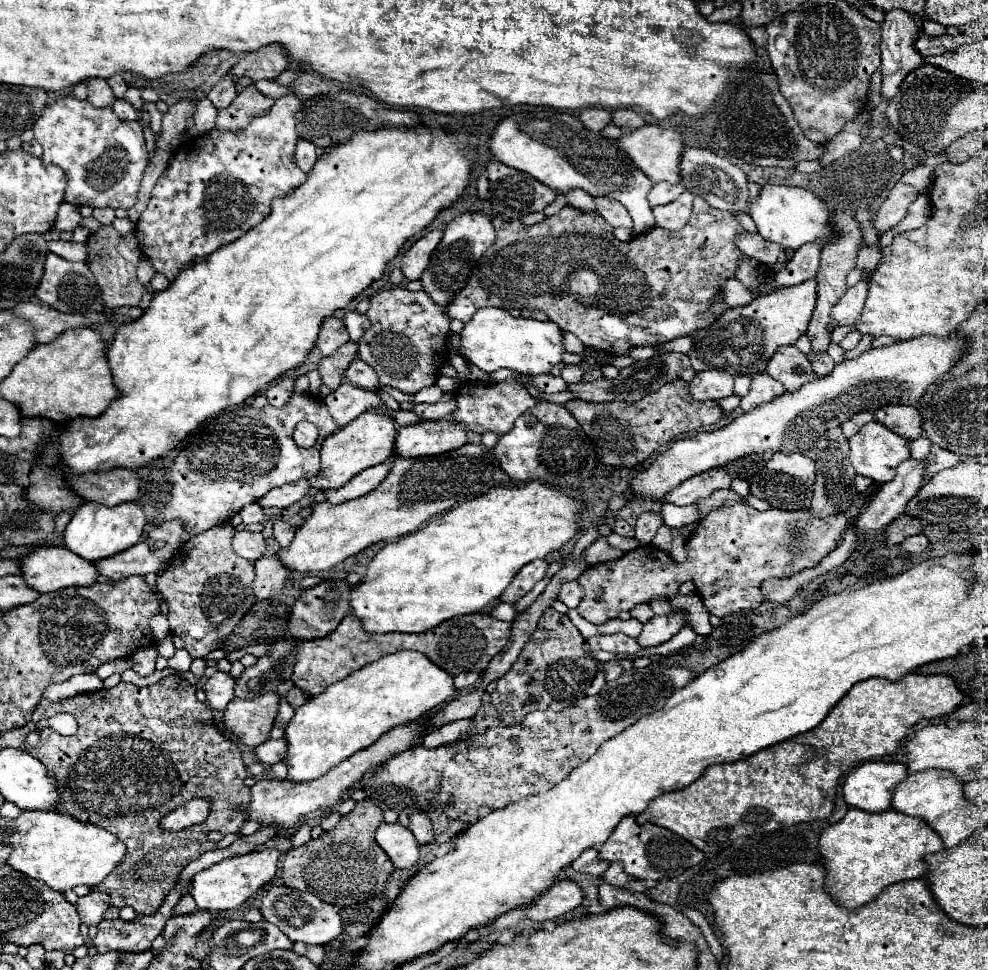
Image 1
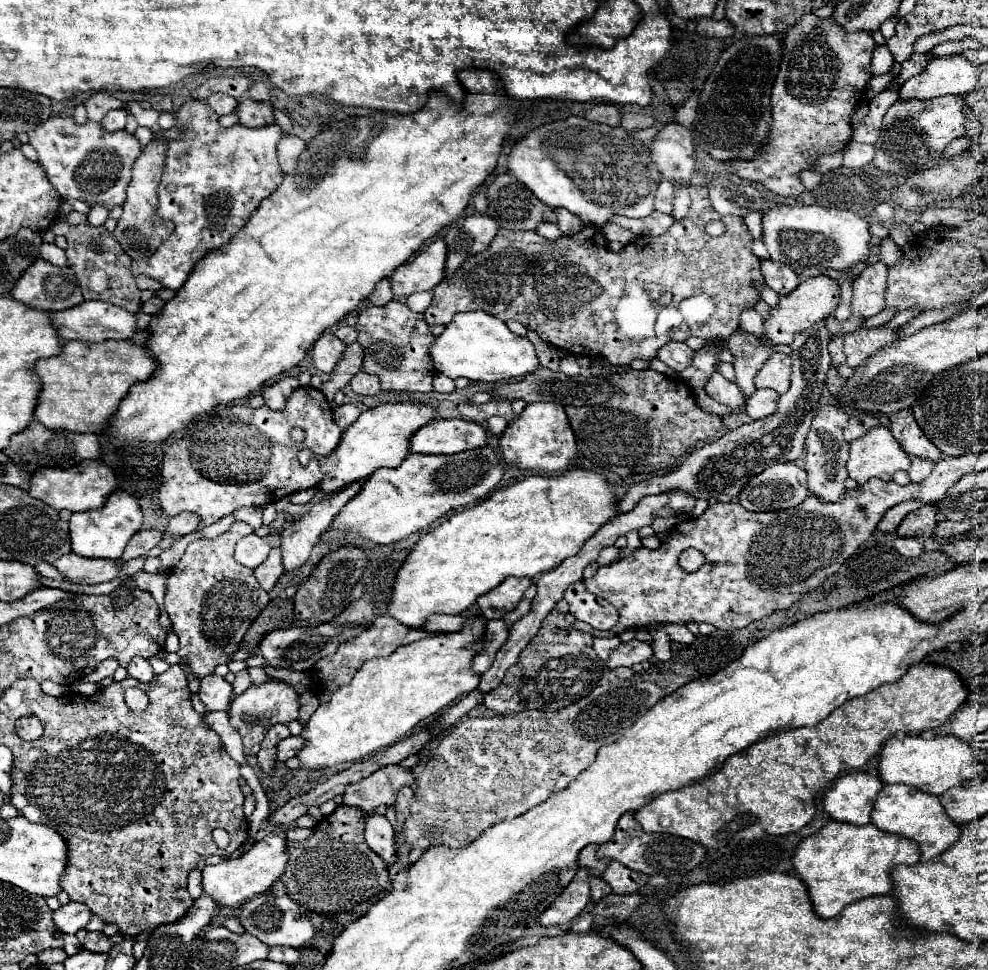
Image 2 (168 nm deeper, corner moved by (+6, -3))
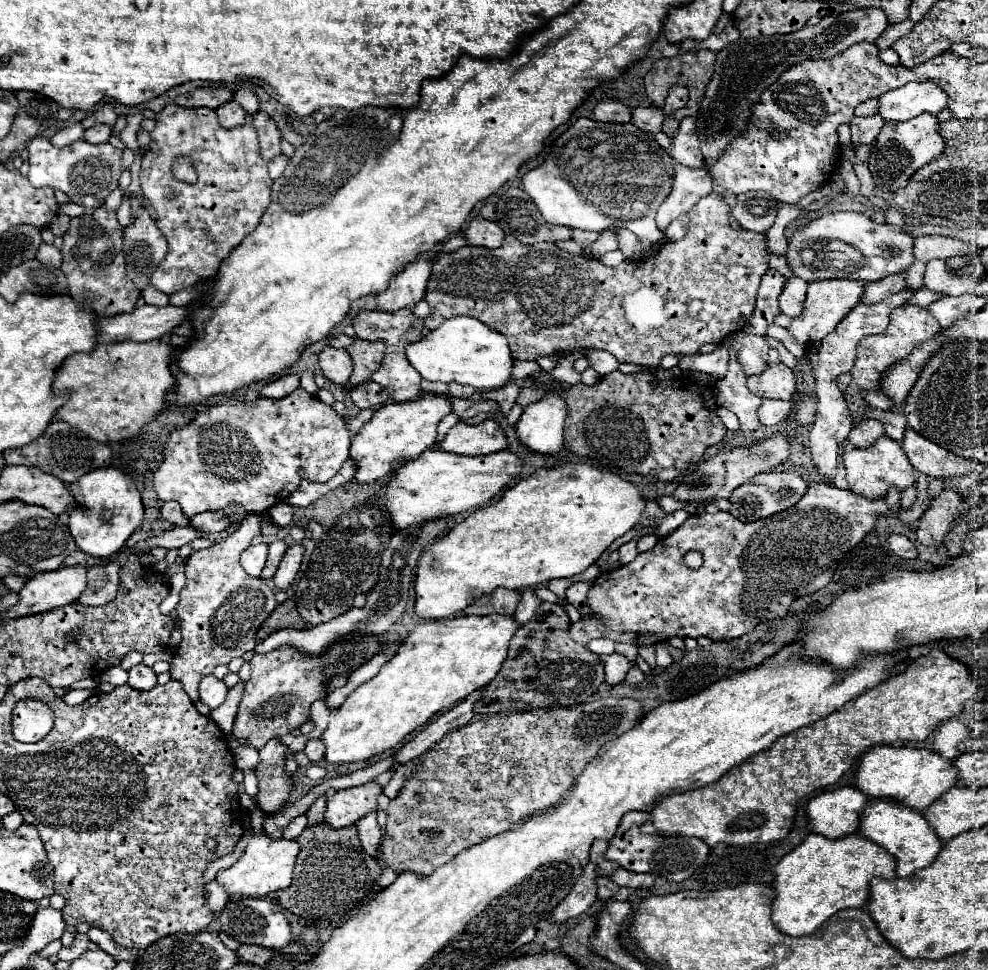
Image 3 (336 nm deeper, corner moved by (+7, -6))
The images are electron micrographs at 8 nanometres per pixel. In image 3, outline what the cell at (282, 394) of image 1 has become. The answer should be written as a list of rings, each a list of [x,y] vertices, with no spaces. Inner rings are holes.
[[[288,374],[288,376],[282,376],[282,378],[274,380],[274,382],[268,382],[268,384],[260,390],[260,394],[262,394],[264,398],[274,398],[274,400],[278,400],[278,398],[284,398],[284,396],[292,394],[298,386],[300,386],[300,378],[298,378],[296,374]]]

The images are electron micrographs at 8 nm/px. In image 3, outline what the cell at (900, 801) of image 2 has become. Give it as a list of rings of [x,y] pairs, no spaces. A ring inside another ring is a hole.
[[[870,798],[866,804],[866,810],[862,812],[858,830],[868,840],[876,842],[878,846],[886,848],[892,856],[896,856],[896,872],[900,878],[910,876],[916,870],[930,866],[942,848],[942,840],[938,838],[934,828],[928,824],[928,820],[922,816],[922,812],[914,810],[906,804],[900,806],[900,802],[896,802],[896,800]]]

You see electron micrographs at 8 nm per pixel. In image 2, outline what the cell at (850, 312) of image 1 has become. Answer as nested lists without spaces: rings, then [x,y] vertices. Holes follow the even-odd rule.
[[[873,261],[857,277],[853,285],[853,313],[861,317],[873,317],[883,309],[887,289],[887,265]]]

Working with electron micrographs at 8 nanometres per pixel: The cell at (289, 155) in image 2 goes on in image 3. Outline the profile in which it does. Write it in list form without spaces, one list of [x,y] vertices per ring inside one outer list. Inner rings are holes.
[[[284,154],[284,158],[272,158],[270,164],[268,164],[268,170],[270,170],[270,176],[272,178],[278,178],[282,174],[282,170],[288,166],[290,158]]]

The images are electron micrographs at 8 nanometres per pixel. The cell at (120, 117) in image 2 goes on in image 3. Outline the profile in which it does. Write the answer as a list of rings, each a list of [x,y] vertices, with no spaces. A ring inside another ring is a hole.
[[[96,124],[96,126],[92,126],[92,128],[86,130],[84,140],[92,142],[92,144],[102,144],[102,142],[108,142],[110,136],[112,136],[112,126],[108,126],[108,124]]]

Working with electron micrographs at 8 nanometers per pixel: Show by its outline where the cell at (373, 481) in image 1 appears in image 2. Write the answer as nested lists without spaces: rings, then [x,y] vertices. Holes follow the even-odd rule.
[[[361,483],[349,485],[343,491],[335,493],[329,501],[321,501],[313,505],[313,509],[305,513],[301,521],[293,523],[293,527],[281,533],[283,567],[287,573],[299,569],[309,559],[311,547],[327,531],[327,527],[331,525],[333,517],[341,511],[341,507],[347,505],[355,493],[359,493],[359,489],[361,489]]]

